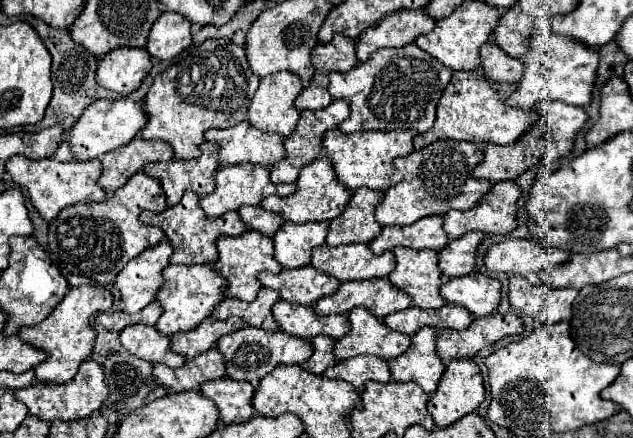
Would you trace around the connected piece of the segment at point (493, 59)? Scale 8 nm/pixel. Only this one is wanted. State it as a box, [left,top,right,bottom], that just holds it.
[480,41,522,83]

